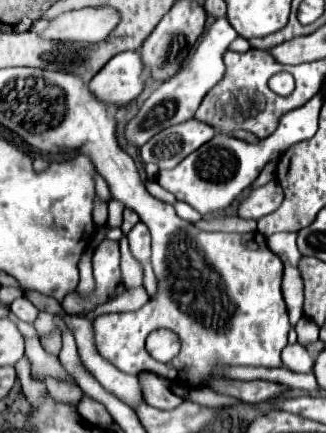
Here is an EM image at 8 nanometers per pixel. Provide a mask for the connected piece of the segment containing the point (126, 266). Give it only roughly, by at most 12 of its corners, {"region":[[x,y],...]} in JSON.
{"region":[[125,236],[121,244],[121,278],[127,288],[143,284],[141,264],[129,254]]}

